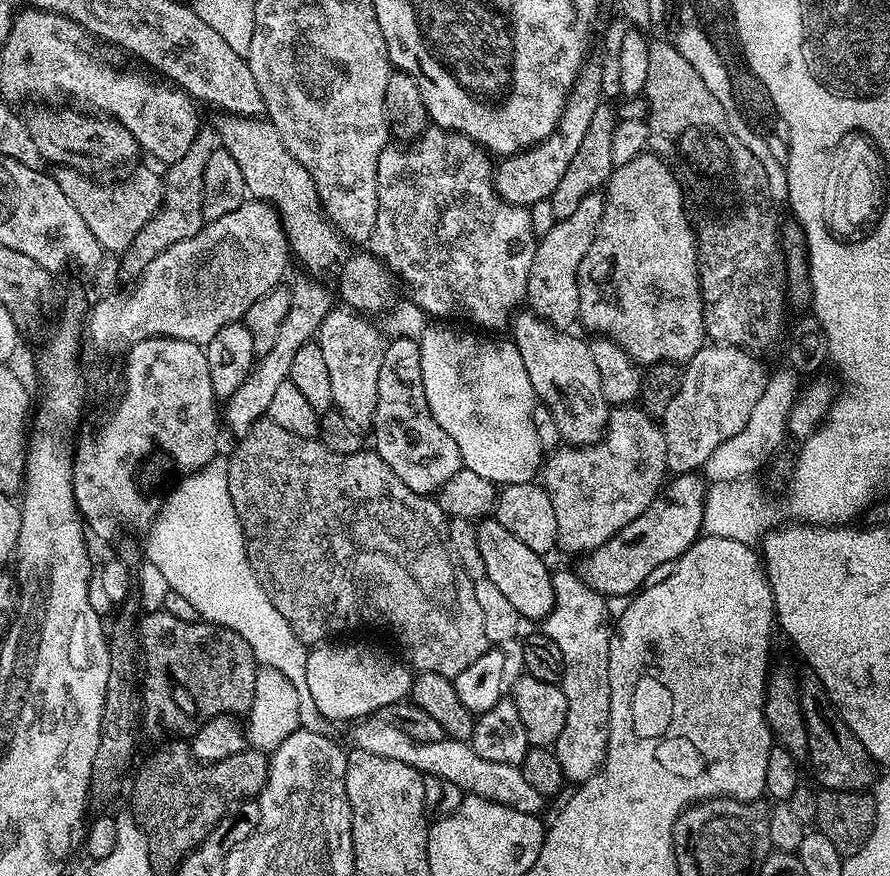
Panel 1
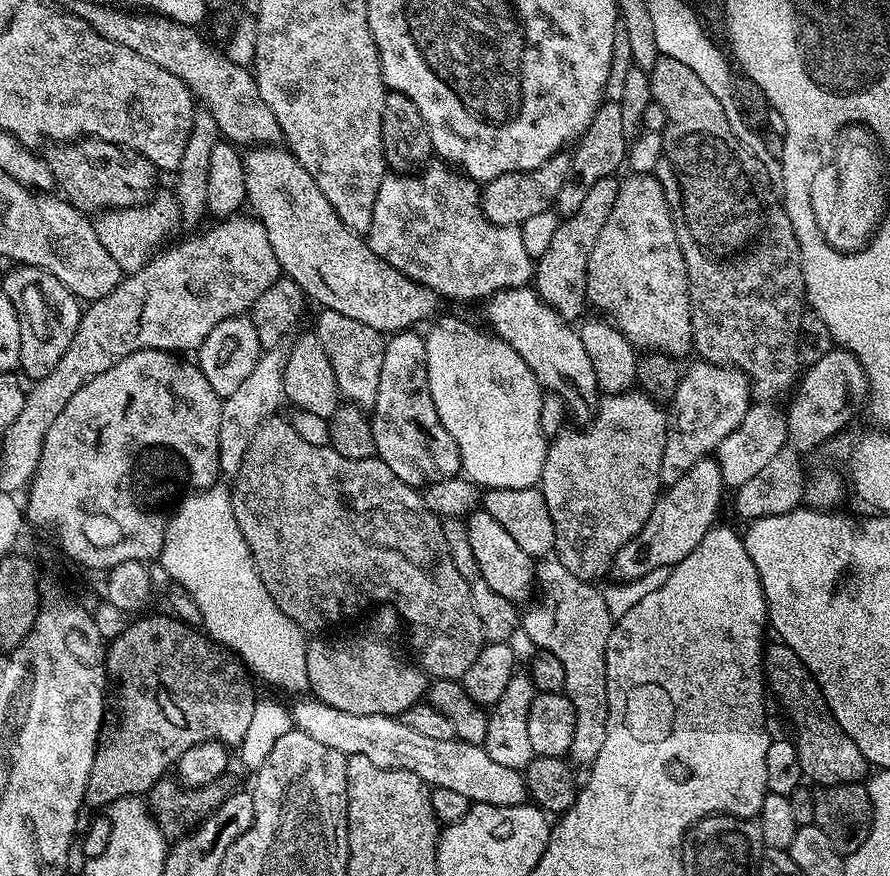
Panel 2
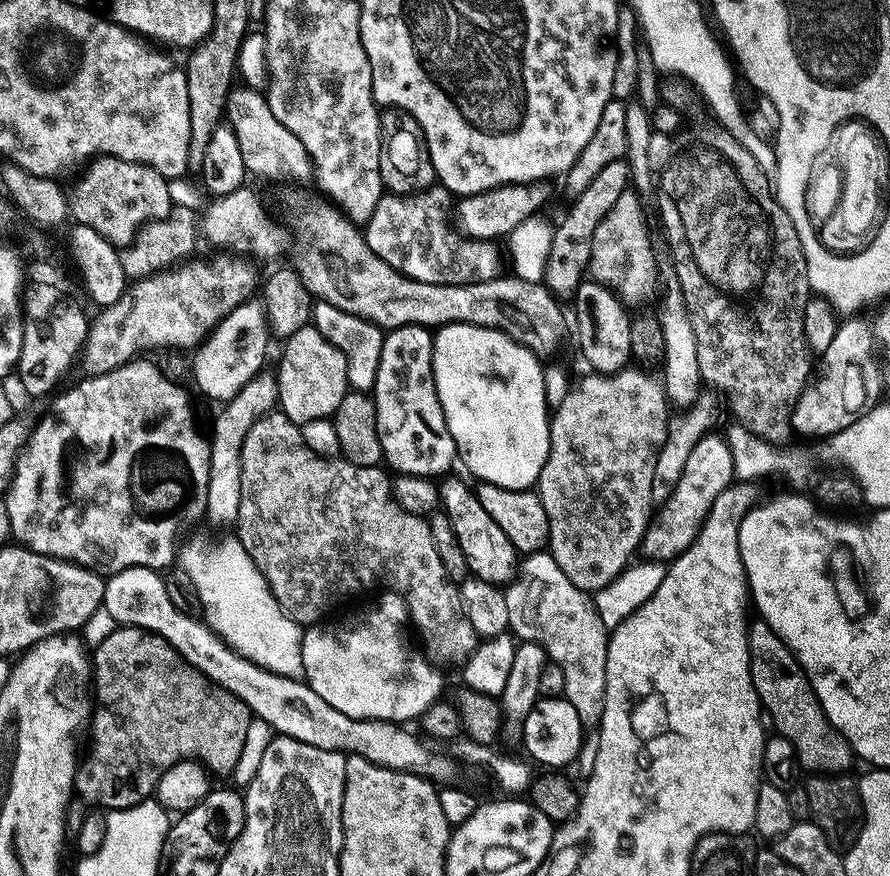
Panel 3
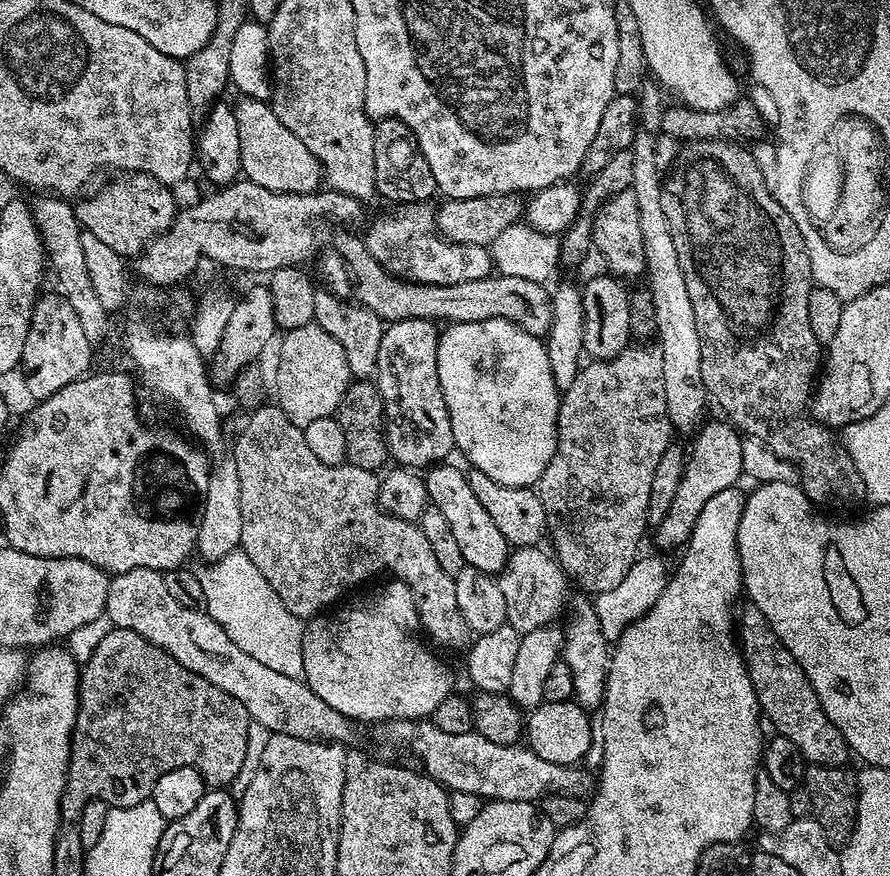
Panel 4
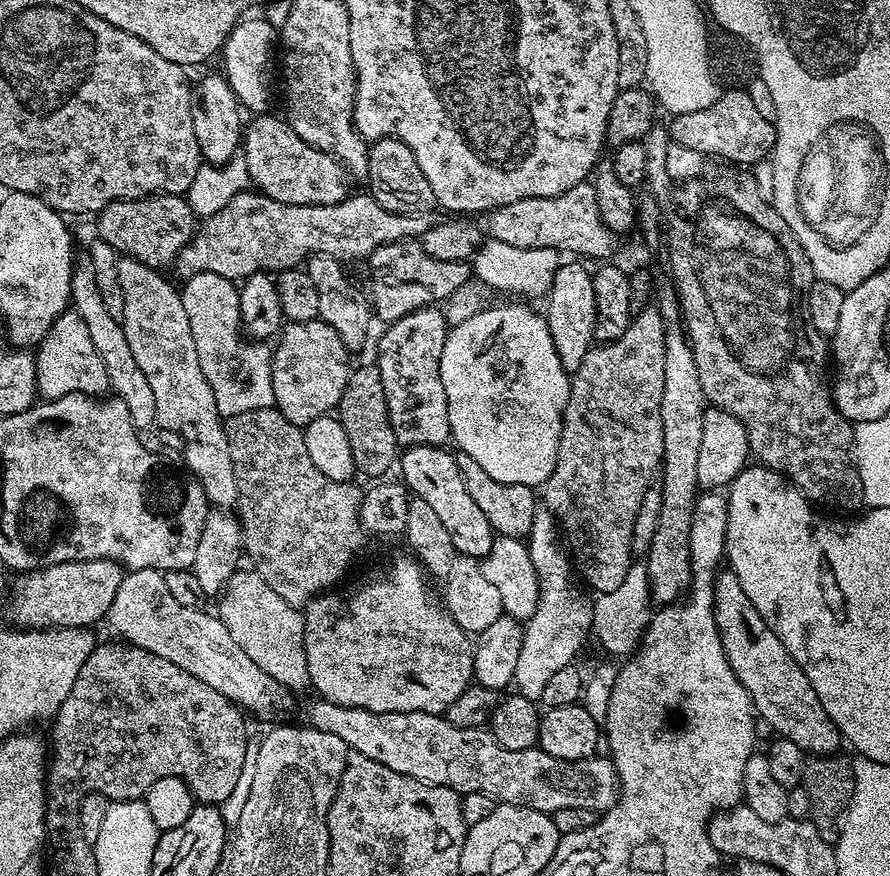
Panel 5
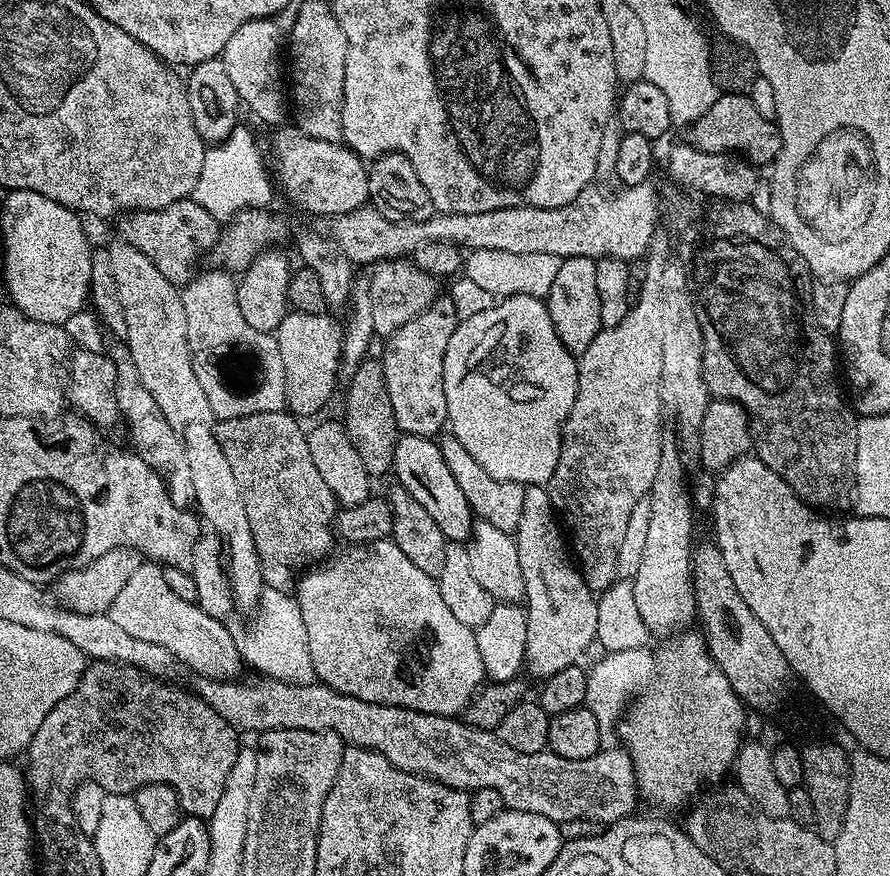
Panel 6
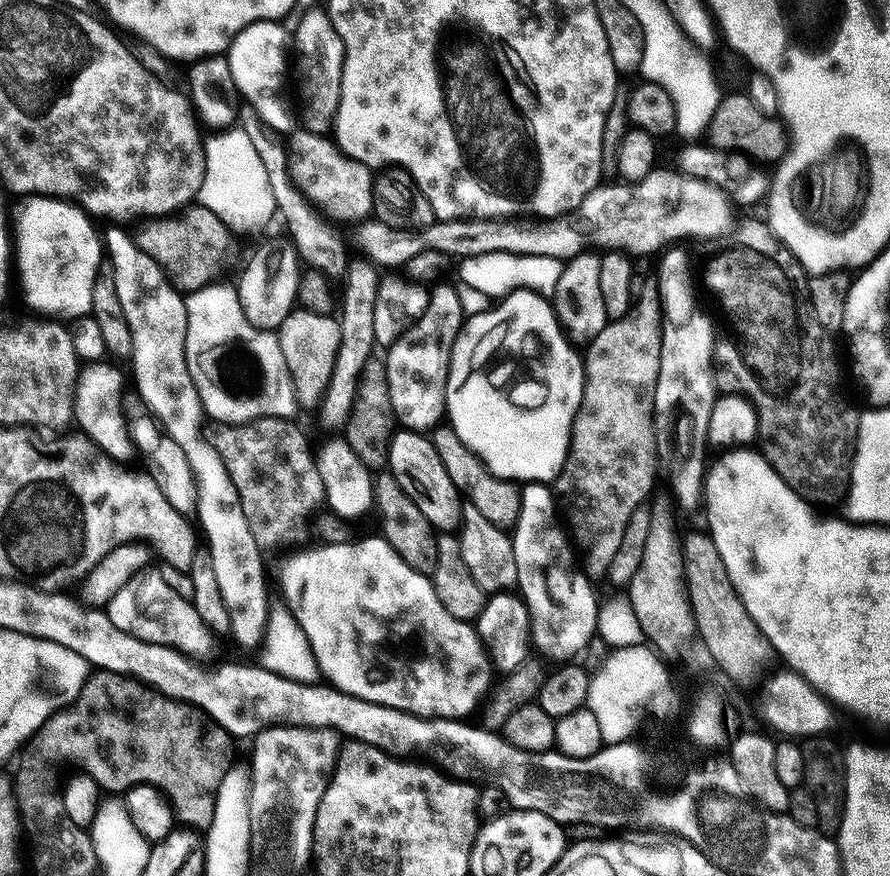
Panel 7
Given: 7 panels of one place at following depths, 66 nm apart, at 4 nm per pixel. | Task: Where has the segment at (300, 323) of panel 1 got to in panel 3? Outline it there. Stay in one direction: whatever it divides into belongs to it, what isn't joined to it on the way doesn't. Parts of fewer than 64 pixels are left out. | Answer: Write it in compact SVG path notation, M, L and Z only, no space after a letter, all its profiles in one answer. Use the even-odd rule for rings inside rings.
M262 370L234 398L223 405L224 408L216 416L210 431L210 482L208 483L208 511L220 524L231 525L238 514L238 498L242 494L242 442L246 442L246 434L250 434L250 426L261 420L266 413L277 407L279 398L277 373Z

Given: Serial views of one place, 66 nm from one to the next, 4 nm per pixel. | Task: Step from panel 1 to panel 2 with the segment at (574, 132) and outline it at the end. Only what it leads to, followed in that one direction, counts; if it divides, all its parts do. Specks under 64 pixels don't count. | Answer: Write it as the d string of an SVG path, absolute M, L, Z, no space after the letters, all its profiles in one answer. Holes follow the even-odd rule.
M561 150L555 152L537 168L525 172L502 174L483 185L480 193L480 209L484 212L486 219L495 224L524 226L527 220L542 215L547 208L551 209L555 205L558 190L562 190L571 169L571 155L567 151Z

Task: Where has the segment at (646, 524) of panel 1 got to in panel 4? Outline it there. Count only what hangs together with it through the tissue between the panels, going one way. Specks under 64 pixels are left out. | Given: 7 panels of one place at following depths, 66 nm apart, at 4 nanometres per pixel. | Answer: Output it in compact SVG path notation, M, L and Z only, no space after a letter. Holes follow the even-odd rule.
M712 420L708 425L705 423L695 433L697 436L692 444L692 452L690 448L690 455L684 462L684 472L676 483L678 494L674 494L670 510L666 510L666 518L662 518L662 522L655 529L656 544L660 548L679 549L687 545L694 530L694 522L698 522L698 514L702 514L702 506L706 506L706 502L710 502L714 494L733 487L737 483L736 479L744 472L741 433L731 423L720 420Z

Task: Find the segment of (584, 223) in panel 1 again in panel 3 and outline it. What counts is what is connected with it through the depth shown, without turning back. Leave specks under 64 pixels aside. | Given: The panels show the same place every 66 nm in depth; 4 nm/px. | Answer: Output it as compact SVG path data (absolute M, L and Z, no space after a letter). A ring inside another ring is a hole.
M627 159L610 162L595 176L594 182L582 190L582 194L571 201L572 209L564 216L564 221L555 225L550 254L546 258L546 268L542 281L545 288L557 298L575 297L578 286L585 279L588 272L588 263L592 257L592 239L594 230L598 230L598 222L606 218L610 206L618 202L622 193L629 191L630 173Z

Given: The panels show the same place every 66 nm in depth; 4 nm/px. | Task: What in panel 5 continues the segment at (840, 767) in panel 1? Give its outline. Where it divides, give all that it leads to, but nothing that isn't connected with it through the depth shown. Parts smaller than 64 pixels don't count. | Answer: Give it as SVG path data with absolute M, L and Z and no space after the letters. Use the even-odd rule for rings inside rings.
M724 570L716 578L716 625L720 630L726 656L738 682L746 686L757 717L776 731L777 737L802 746L809 756L835 756L841 751L842 737L838 726L822 710L810 678L794 662L790 650L774 634L774 630L758 614L754 602L746 598L746 590L730 570Z

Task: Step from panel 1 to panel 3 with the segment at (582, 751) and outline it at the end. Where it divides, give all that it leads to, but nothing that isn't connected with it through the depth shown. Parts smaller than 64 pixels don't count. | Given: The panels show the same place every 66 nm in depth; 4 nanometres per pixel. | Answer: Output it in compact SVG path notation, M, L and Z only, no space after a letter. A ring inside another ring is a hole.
M547 550L525 555L519 561L518 573L512 583L504 588L504 597L506 611L510 614L509 629L521 641L539 644L551 663L562 666L562 674L566 678L564 699L574 706L574 710L578 710L578 718L585 729L595 729L600 723L606 702L606 650L610 635L610 629L604 625L600 611L596 608L595 599L589 593L578 590L578 586L574 586L574 582L562 574L558 562L554 562L552 553Z

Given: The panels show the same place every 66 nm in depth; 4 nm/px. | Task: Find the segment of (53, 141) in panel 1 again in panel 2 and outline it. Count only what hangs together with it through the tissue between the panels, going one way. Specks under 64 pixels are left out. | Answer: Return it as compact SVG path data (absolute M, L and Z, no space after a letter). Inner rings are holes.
M84 138L79 142L56 142L43 150L42 156L53 172L59 191L63 193L68 203L85 214L99 214L110 208L133 208L136 204L145 203L158 188L156 185L158 170L146 157L138 152L127 152L121 145L108 144L105 140Z

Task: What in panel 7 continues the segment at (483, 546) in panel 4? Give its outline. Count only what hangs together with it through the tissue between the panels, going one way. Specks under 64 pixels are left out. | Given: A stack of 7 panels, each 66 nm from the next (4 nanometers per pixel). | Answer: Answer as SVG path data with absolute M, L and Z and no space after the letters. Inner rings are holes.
M396 430L388 441L387 471L402 486L402 490L422 510L422 514L432 523L433 529L448 534L461 523L462 498L456 491L454 482L450 482L450 474L446 474L446 466L442 466L442 458L438 458L438 450L434 450L431 439L425 433L411 430Z

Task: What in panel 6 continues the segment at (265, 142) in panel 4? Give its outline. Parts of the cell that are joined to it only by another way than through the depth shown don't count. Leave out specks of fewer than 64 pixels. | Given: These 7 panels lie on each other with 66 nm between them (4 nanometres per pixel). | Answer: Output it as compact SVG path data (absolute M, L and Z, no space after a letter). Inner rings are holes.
M295 126L284 127L275 129L276 137L272 140L272 156L276 159L274 180L279 191L281 188L302 211L323 218L350 214L369 203L368 169L351 148L331 140L310 138Z

